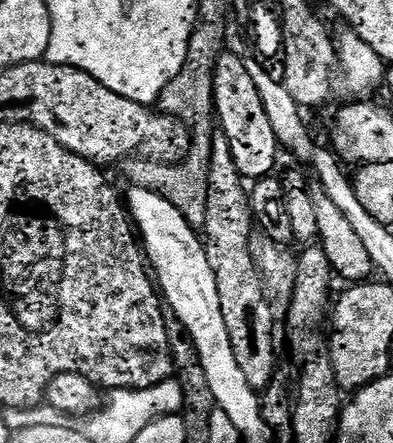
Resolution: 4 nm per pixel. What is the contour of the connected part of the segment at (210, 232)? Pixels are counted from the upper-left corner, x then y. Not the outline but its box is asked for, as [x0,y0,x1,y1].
[202,134,276,390]

